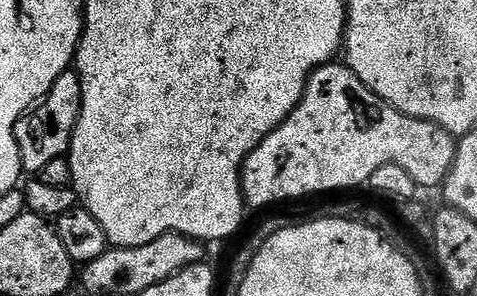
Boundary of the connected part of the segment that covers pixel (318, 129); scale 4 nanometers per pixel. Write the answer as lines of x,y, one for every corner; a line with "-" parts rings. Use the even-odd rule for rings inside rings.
331,62
320,66
311,74
304,94
292,110
292,114
288,114
284,123
276,130
272,130
268,134
268,138
264,138
264,142
260,142
260,146
256,146
256,150
252,150
250,157
242,164
242,197
246,200
247,209
254,210
254,208
266,208
269,204
278,204
281,200
298,200
301,196
314,196
317,192
338,192
341,188
358,188
361,184
365,185
372,178
372,174
376,174
376,170
380,170
380,166
400,166
400,170
408,170
408,174
412,174
419,189
437,189
445,180
446,175
450,173
455,147
455,137
445,132
440,126
420,118
412,118
408,114
396,110
388,102
381,100
375,92
368,90
368,86
364,86
364,82
360,82
360,78
356,78
356,74
352,69
347,68
345,63

